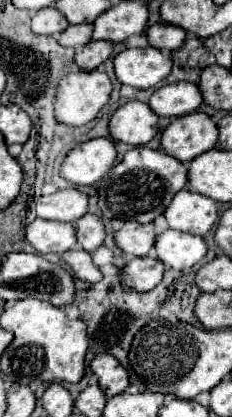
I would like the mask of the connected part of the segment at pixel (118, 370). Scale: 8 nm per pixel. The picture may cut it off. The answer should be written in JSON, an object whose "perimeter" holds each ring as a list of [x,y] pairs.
{"perimeter":[[[107,353],[97,355],[91,361],[91,371],[97,375],[99,387],[105,393],[107,399],[113,397],[113,395],[119,395],[129,385],[127,369],[123,369],[119,365],[119,361],[111,359],[111,355],[107,355]]]}

